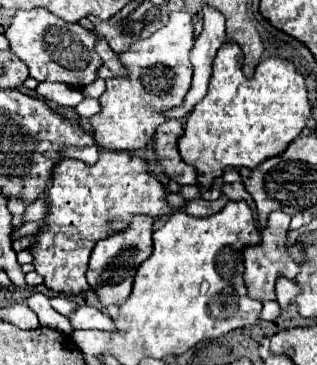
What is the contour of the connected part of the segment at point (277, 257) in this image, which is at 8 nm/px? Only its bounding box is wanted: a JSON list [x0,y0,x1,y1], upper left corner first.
[243,211,301,301]

